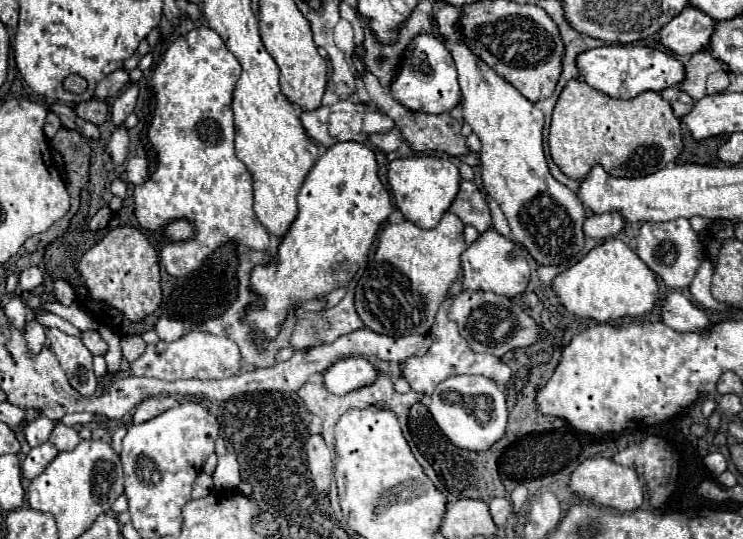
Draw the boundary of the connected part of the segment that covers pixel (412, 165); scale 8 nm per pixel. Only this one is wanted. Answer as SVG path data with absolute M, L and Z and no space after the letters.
M409 157L409 159L395 159L389 165L389 185L397 203L397 209L409 219L411 223L419 225L421 229L435 227L443 213L451 207L457 191L459 191L461 175L459 169L443 157Z

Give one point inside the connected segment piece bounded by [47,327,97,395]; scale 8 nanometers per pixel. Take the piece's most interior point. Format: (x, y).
(77, 362)

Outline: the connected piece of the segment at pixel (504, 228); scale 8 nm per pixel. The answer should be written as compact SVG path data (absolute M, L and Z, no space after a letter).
M487 195L487 203L489 203L491 215L493 215L493 229L495 229L497 233L501 233L503 237L511 237L511 235L509 235L509 233L511 233L511 229L509 229L509 225L507 225L507 219L505 219L503 211L499 209L497 201L495 201L495 199L491 199L491 197Z

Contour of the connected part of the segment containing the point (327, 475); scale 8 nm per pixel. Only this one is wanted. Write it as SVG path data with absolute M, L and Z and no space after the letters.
M311 435L305 443L305 453L307 453L307 463L309 463L309 471L313 475L313 483L319 491L327 493L329 491L329 483L333 477L333 457L329 447L325 445L323 437Z

